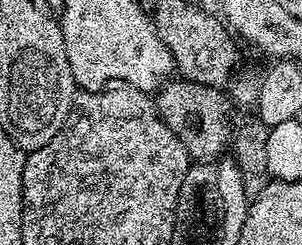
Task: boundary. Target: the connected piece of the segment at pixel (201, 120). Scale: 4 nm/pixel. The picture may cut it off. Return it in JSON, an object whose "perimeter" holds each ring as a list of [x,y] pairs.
{"perimeter":[[[172,80],[163,88],[155,91],[154,101],[160,119],[178,136],[178,140],[188,150],[189,159],[216,160],[225,153],[224,150],[232,142],[231,153],[236,163],[242,168],[244,187],[249,199],[261,198],[267,188],[270,177],[267,170],[268,133],[270,127],[260,121],[259,117],[251,116],[236,126],[232,134],[233,103],[223,89],[215,86],[203,86],[187,80]]]}

